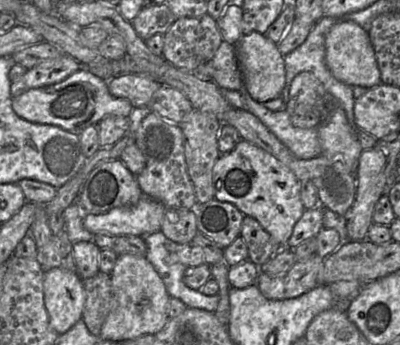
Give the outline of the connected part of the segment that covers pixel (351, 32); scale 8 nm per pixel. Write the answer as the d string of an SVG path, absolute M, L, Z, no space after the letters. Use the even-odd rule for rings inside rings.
M344 20L334 24L326 35L325 49L326 65L338 81L351 87L360 86L366 89L382 83L369 34L357 23Z

